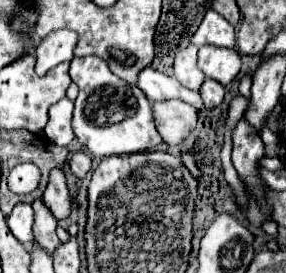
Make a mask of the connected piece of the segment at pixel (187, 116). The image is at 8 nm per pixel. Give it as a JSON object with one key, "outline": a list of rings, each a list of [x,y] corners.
{"outline":[[[180,99],[154,103],[152,111],[154,111],[156,129],[166,145],[182,143],[196,127],[196,119],[198,119],[196,109]]]}

